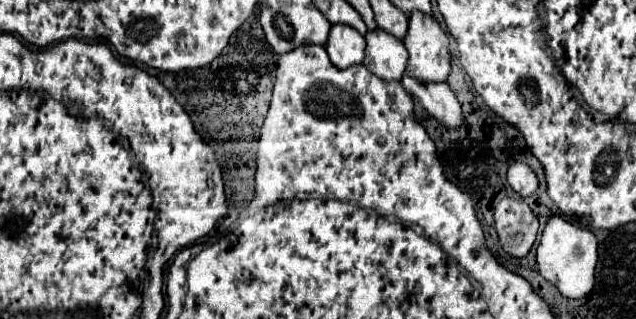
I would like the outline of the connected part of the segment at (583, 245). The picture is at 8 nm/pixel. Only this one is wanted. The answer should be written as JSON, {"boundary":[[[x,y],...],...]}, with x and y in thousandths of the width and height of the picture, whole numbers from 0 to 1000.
{"boundary":[[[866,674],[851,762],[844,774],[844,837],[847,856],[869,887],[885,931],[895,937],[917,937],[932,912],[936,893],[936,831],[939,831],[939,749],[929,724],[904,712],[901,699],[888,693],[885,674]]]}

